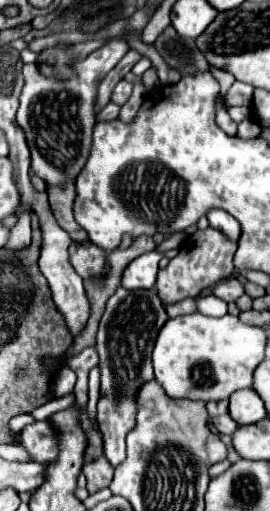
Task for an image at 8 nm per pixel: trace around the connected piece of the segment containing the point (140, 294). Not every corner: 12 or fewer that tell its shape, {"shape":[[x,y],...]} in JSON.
{"shape":[[157,289],[107,299],[97,331],[103,455],[125,459],[167,321]]}

